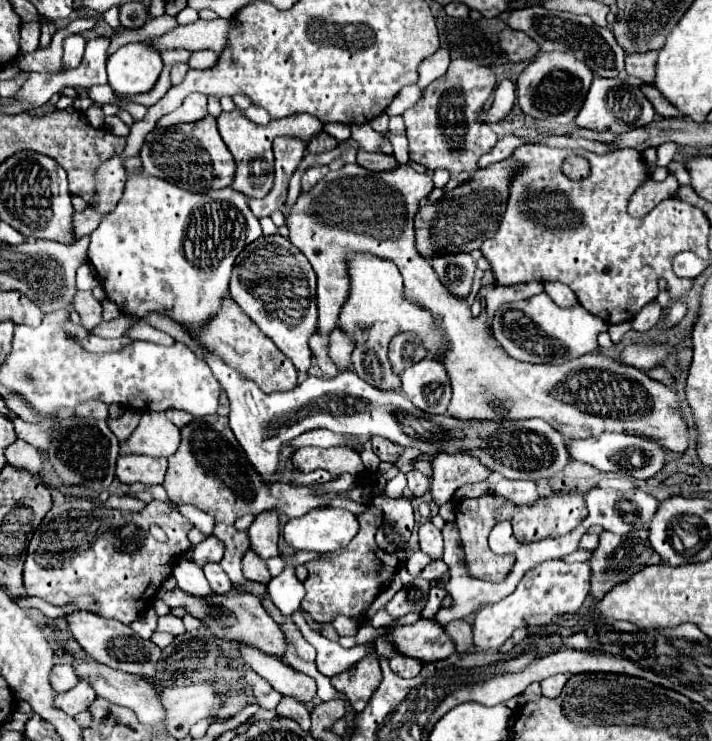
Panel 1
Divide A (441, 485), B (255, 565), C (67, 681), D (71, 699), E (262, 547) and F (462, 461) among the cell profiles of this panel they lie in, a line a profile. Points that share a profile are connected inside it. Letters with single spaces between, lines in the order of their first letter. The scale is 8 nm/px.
A F
B
C
D
E

